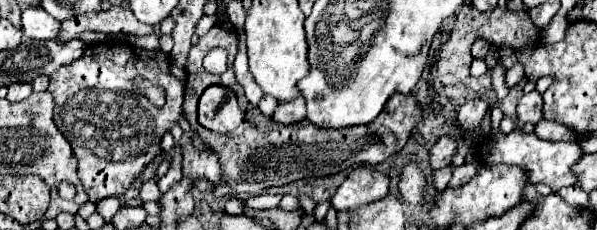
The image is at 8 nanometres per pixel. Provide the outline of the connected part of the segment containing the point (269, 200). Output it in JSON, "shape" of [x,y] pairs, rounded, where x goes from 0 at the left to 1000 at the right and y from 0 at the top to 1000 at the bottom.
{"shape":[[[437,843],[437,870],[414,870],[412,891],[424,909],[454,909],[467,891],[471,843]]]}

